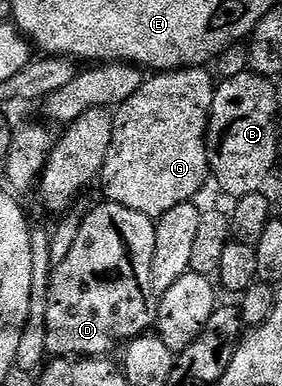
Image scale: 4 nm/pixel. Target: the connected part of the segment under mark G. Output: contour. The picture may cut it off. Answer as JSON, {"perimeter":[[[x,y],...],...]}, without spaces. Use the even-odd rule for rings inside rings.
{"perimeter":[[[186,67],[184,71],[165,71],[154,74],[152,77],[146,78],[142,82],[139,90],[131,96],[120,107],[116,108],[114,118],[114,136],[111,137],[110,151],[107,153],[107,161],[103,165],[99,176],[99,187],[105,190],[104,198],[111,203],[119,205],[127,205],[127,209],[135,209],[139,213],[148,215],[150,219],[156,221],[160,219],[163,213],[167,213],[171,209],[175,209],[175,205],[180,203],[188,203],[196,200],[197,194],[201,191],[205,179],[210,178],[209,170],[209,154],[207,153],[207,145],[205,144],[205,134],[209,131],[209,114],[211,113],[211,105],[213,104],[213,93],[215,90],[215,79],[212,74],[208,75],[205,67]]]}

